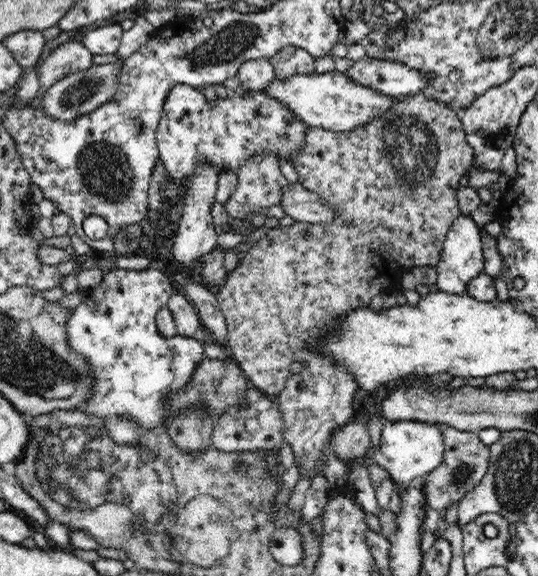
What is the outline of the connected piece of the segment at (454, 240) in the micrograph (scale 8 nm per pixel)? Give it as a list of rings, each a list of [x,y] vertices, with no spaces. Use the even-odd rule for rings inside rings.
[[[461,214],[446,233],[441,259],[435,264],[437,286],[448,294],[466,295],[466,286],[475,276],[483,272],[484,252],[481,230],[470,215]]]

